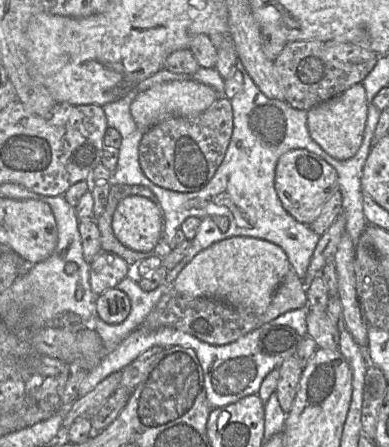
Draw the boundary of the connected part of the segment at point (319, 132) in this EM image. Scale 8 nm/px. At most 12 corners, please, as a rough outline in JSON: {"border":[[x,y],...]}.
{"border":[[356,84],[307,111],[311,138],[332,158],[358,152],[367,95]]}

